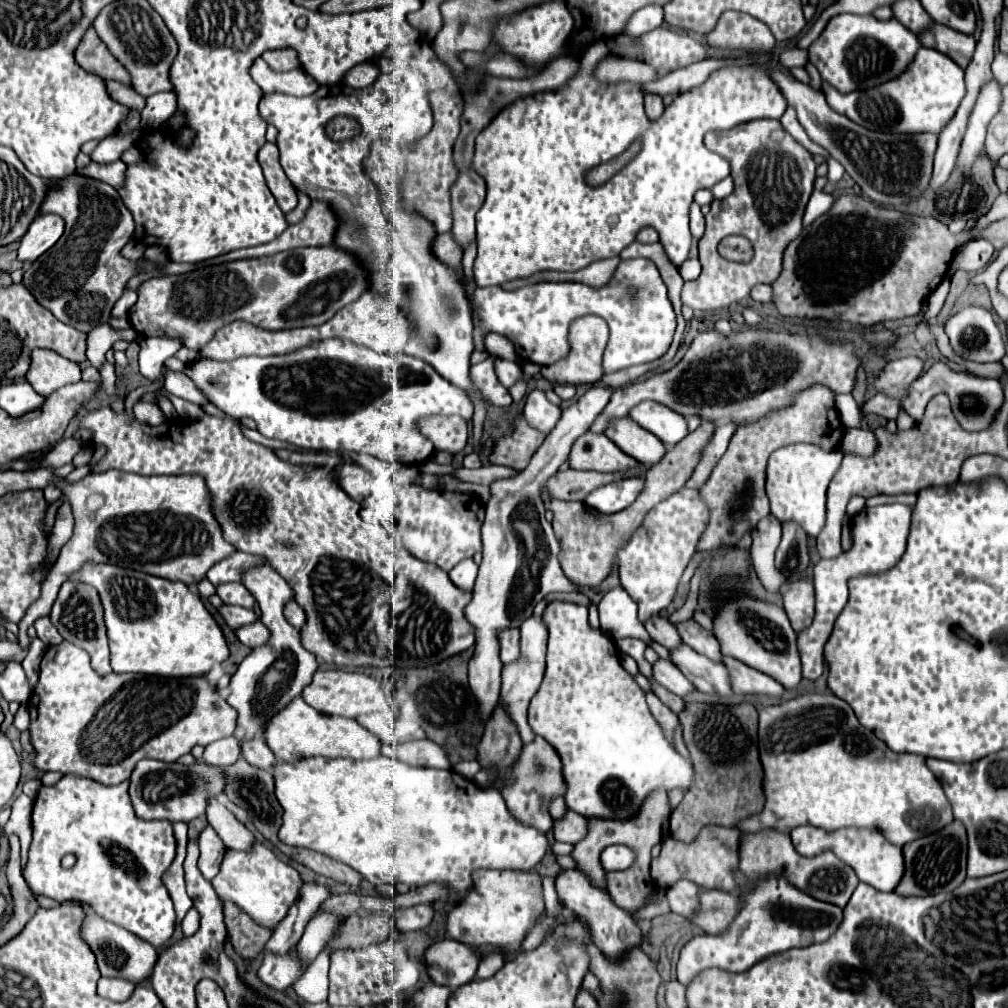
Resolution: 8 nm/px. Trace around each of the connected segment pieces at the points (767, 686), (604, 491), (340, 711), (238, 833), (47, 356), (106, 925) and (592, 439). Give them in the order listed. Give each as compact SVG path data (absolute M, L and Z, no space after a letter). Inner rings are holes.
M724 656L722 664L728 668L728 674L732 676L732 690L736 694L768 694L768 696L782 696L784 686L778 684L774 678L770 678L764 672L758 672L746 664L742 664L736 658Z
M644 478L618 480L612 484L600 486L592 494L588 494L586 504L590 508L596 508L602 514L614 514L628 508L642 490L644 490Z
M318 670L312 682L304 688L302 698L320 714L336 714L344 718L358 718L362 714L380 712L386 702L386 696L378 680L360 672L346 672L346 670Z
M216 798L208 800L206 818L228 850L246 850L254 844L254 834L244 824L240 824L234 814Z
M34 350L26 380L40 396L50 396L54 390L78 382L80 366L52 350Z
M80 902L82 910L84 910L84 924L80 928L80 938L92 948L98 968L102 972L102 976L112 976L112 978L124 978L130 980L134 984L140 984L142 980L146 980L152 974L152 968L158 960L156 948L152 948L148 942L132 936L128 930L104 920L102 916L96 916L96 912L90 908L88 902Z
M586 432L576 444L572 444L572 452L568 456L568 468L574 470L596 470L596 472L620 472L634 468L638 462L624 454L612 440L604 434Z

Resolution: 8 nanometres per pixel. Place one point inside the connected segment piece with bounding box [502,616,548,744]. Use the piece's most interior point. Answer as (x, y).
(520, 681)

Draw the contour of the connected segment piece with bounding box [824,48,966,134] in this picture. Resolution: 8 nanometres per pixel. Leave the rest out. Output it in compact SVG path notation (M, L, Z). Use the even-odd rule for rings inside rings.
M920 48L912 64L906 68L904 76L888 80L888 84L878 84L868 90L856 90L852 94L840 94L832 86L824 84L824 96L836 112L842 112L860 126L896 134L938 134L954 116L964 94L964 70L954 60L948 60L948 56L944 56L942 52L934 52L930 48Z

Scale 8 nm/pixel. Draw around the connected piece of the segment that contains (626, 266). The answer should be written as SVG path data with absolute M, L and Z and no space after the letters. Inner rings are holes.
M646 258L622 260L612 280L600 290L578 282L540 282L512 292L490 286L476 288L474 302L480 318L474 328L474 346L478 350L484 350L484 334L498 332L514 344L522 360L540 366L554 364L568 354L568 326L574 318L584 314L602 316L610 326L610 340L604 352L604 374L660 358L670 348L676 330L676 316L666 286L658 268Z

